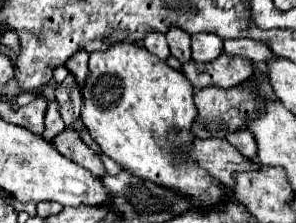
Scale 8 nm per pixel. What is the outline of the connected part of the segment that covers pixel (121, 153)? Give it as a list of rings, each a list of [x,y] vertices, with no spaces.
[[[114,43],[106,51],[90,53],[90,75],[82,87],[82,97],[84,105],[80,119],[90,131],[92,139],[100,145],[100,151],[104,155],[112,157],[116,163],[120,163],[124,169],[132,171],[140,179],[150,179],[158,185],[184,191],[196,203],[216,207],[226,201],[226,191],[218,181],[210,179],[210,175],[202,171],[198,165],[188,165],[184,161],[182,153],[186,151],[186,143],[190,143],[188,133],[196,117],[196,107],[194,87],[180,71],[168,67],[162,59],[158,59],[144,47],[138,47],[134,43]]]

